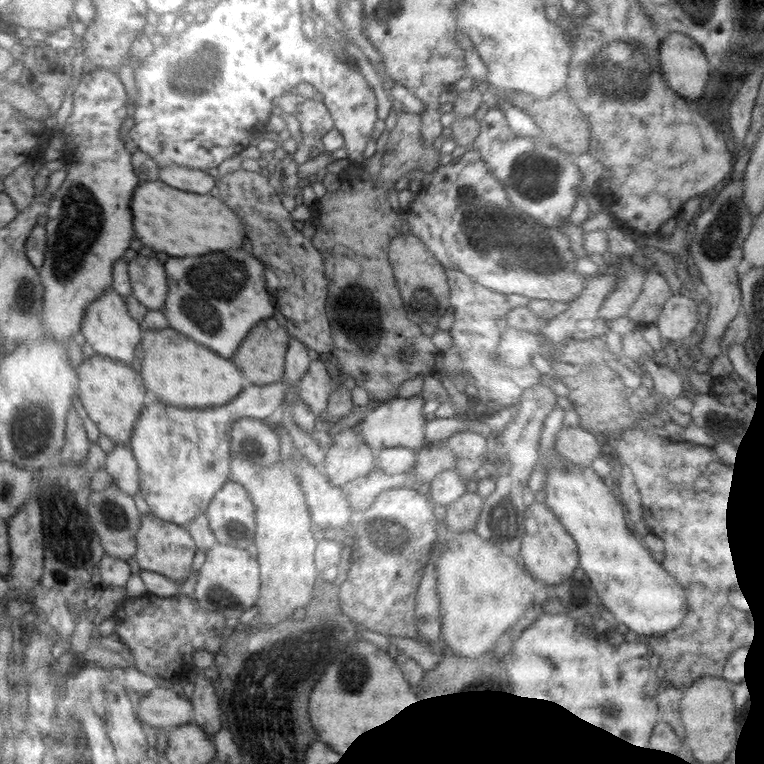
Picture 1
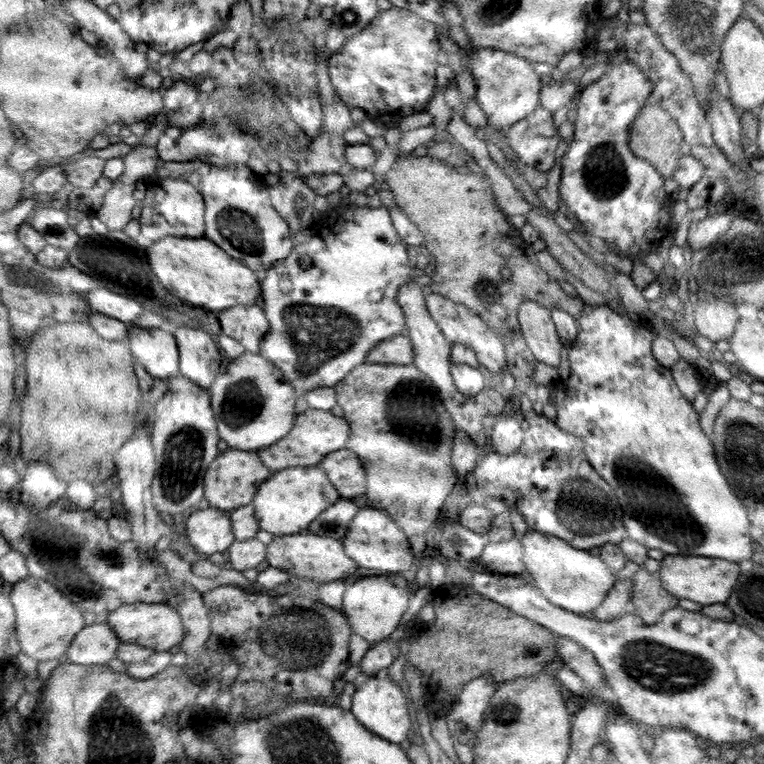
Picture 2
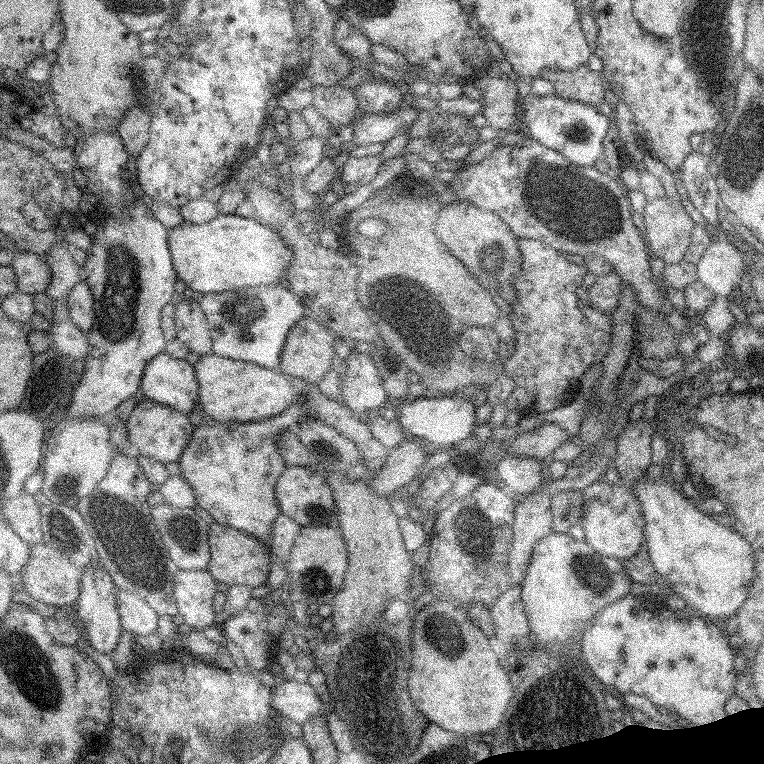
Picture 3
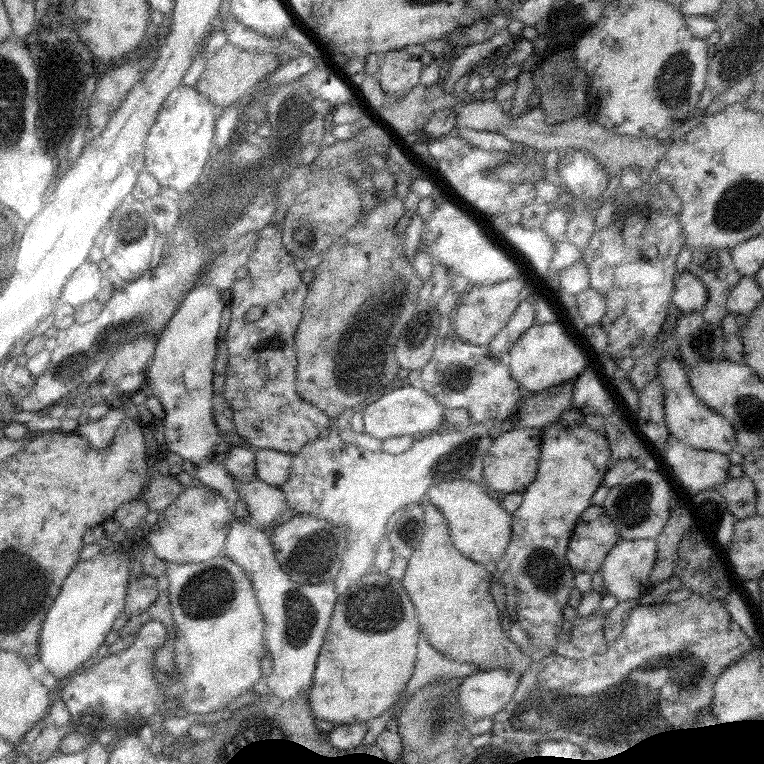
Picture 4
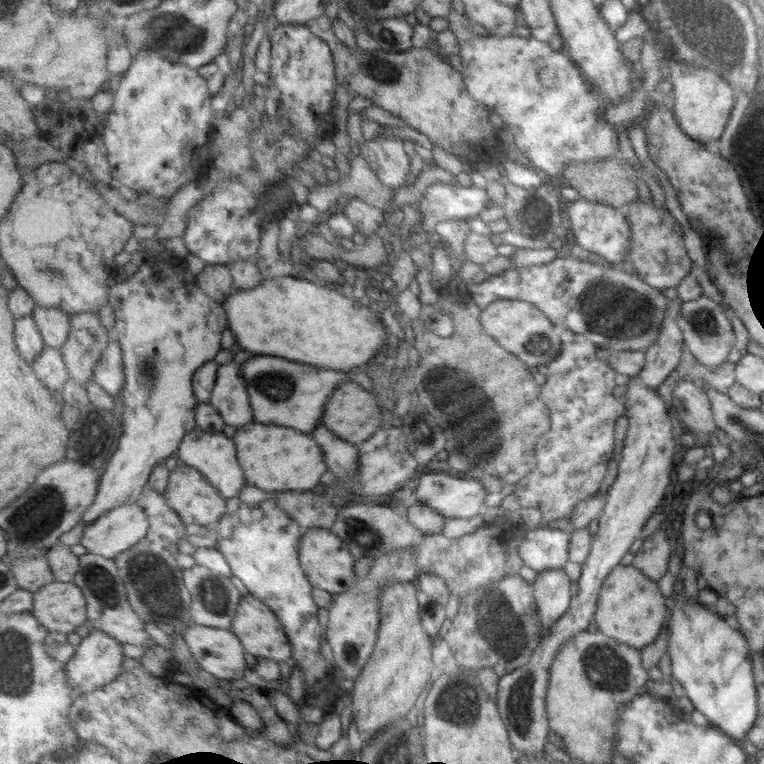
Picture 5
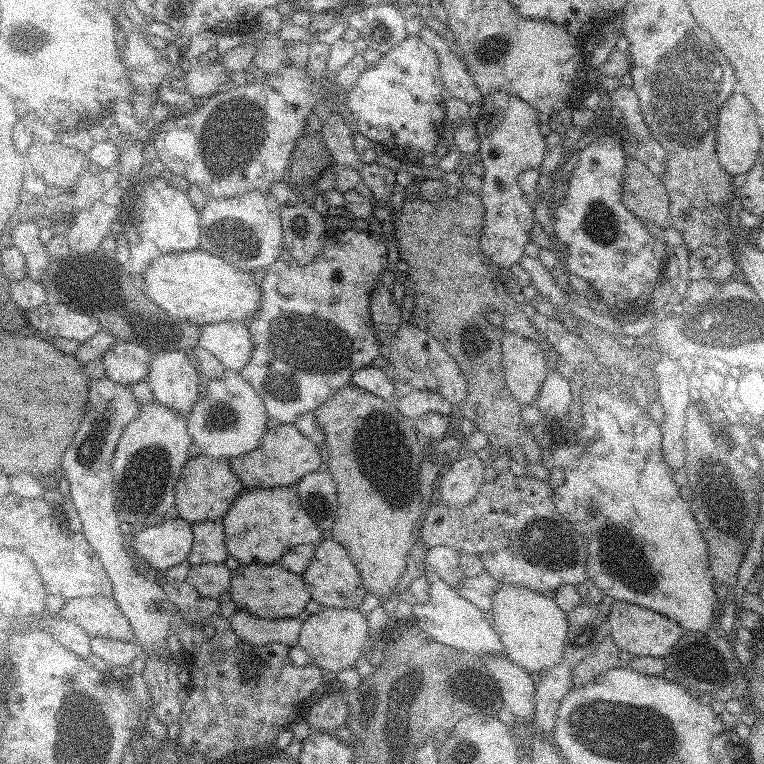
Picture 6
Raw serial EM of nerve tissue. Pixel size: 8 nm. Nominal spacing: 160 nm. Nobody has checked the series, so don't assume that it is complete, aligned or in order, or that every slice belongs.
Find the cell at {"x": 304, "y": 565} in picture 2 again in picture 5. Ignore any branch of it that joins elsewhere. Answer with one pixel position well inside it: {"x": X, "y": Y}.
{"x": 262, "y": 633}

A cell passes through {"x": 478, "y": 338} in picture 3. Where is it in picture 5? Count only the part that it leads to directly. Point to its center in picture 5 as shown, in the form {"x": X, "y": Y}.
{"x": 574, "y": 453}

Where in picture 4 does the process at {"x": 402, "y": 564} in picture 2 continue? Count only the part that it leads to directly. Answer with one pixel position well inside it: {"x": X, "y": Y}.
{"x": 508, "y": 465}

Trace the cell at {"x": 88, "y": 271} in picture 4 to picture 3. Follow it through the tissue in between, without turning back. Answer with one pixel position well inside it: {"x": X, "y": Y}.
{"x": 720, "y": 267}

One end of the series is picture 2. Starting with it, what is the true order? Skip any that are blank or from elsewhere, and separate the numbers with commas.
2, 6, 1, 3, 5, 4

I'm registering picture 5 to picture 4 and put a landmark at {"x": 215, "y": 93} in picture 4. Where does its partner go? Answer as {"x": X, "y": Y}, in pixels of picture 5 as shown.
{"x": 607, "y": 192}

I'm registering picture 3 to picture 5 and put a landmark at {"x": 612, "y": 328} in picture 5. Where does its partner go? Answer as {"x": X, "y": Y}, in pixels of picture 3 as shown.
{"x": 568, "y": 226}

